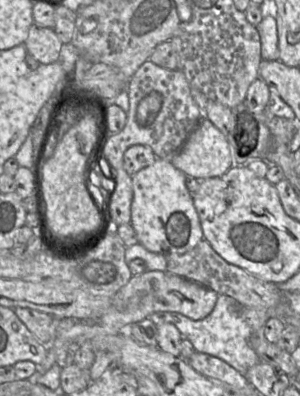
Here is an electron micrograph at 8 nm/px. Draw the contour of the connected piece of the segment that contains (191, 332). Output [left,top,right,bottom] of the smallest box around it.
[165,294,269,374]

